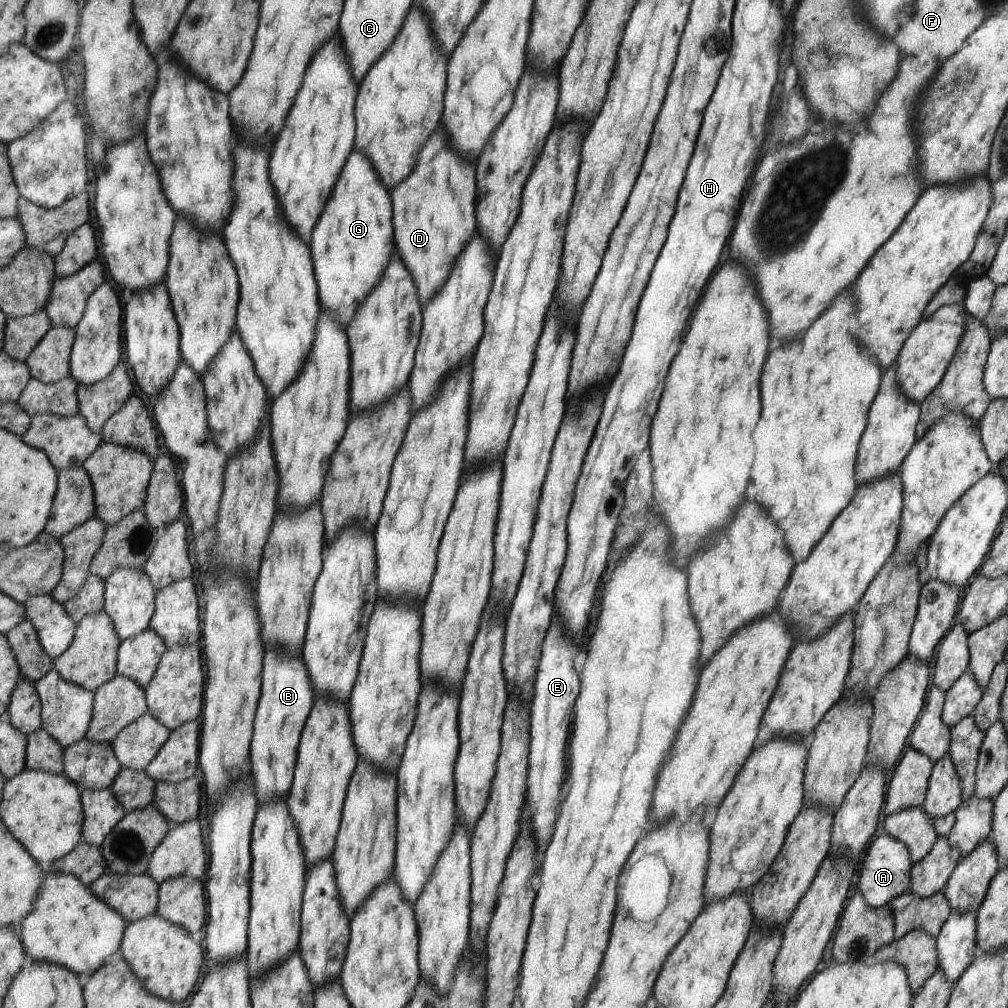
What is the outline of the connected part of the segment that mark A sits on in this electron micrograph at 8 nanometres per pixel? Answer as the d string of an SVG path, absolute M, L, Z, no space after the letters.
M889 835L879 836L869 844L865 857L861 860L857 891L861 893L867 908L882 907L891 899L907 892L910 883L912 862L905 846Z

